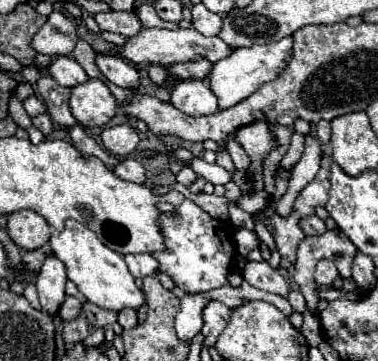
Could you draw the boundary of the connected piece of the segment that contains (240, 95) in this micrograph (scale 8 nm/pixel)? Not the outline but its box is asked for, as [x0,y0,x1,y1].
[208,36,292,110]

